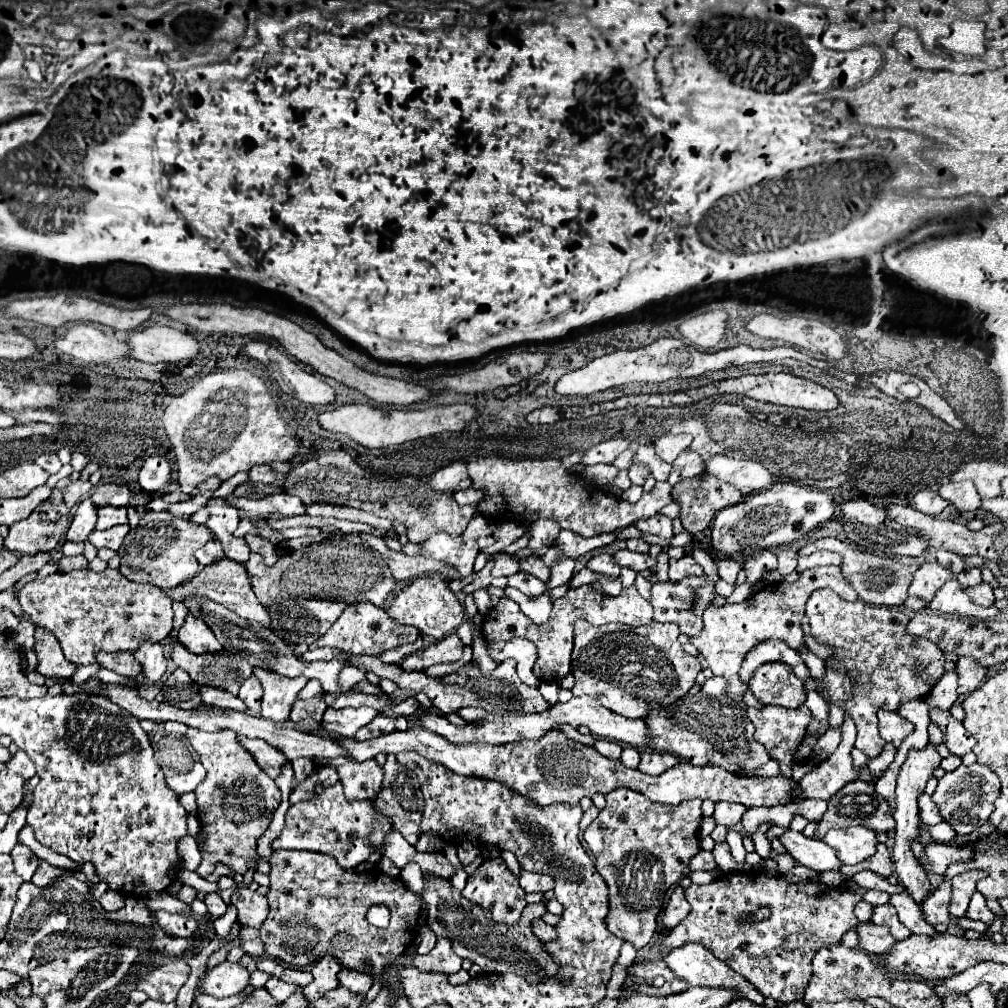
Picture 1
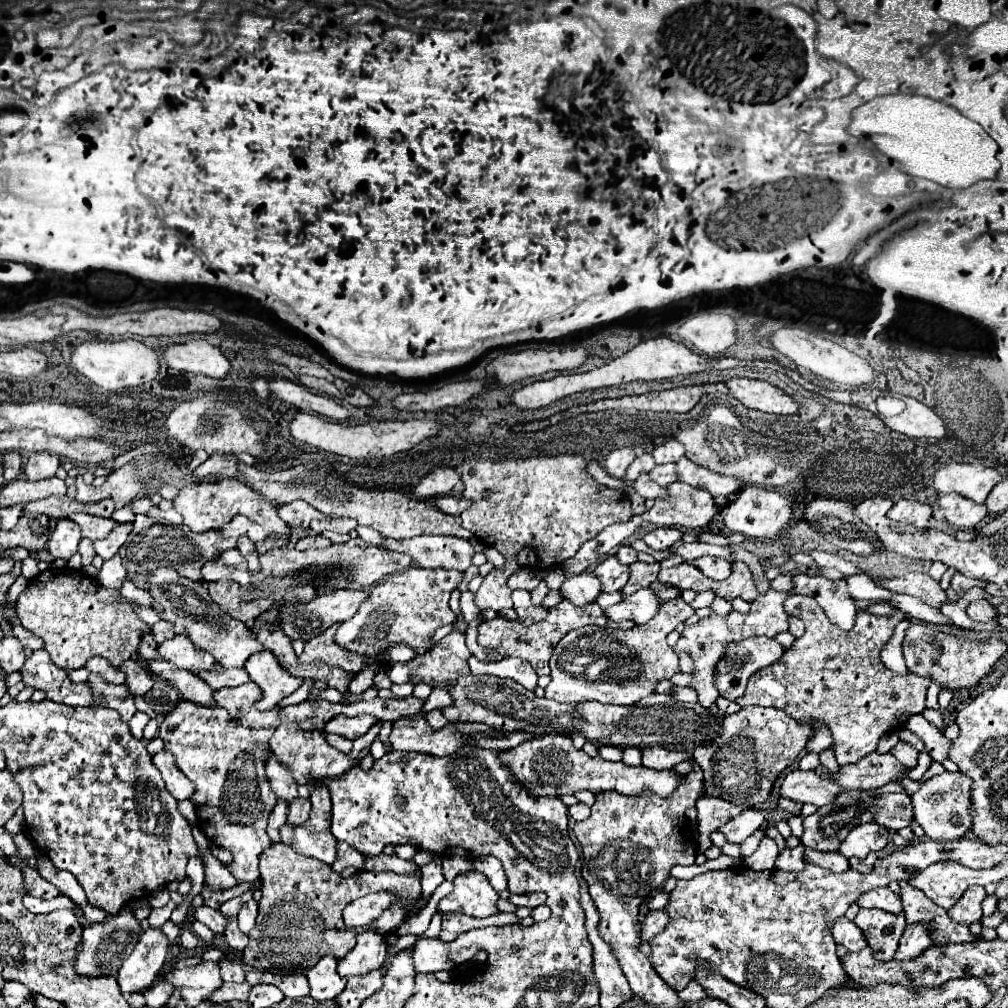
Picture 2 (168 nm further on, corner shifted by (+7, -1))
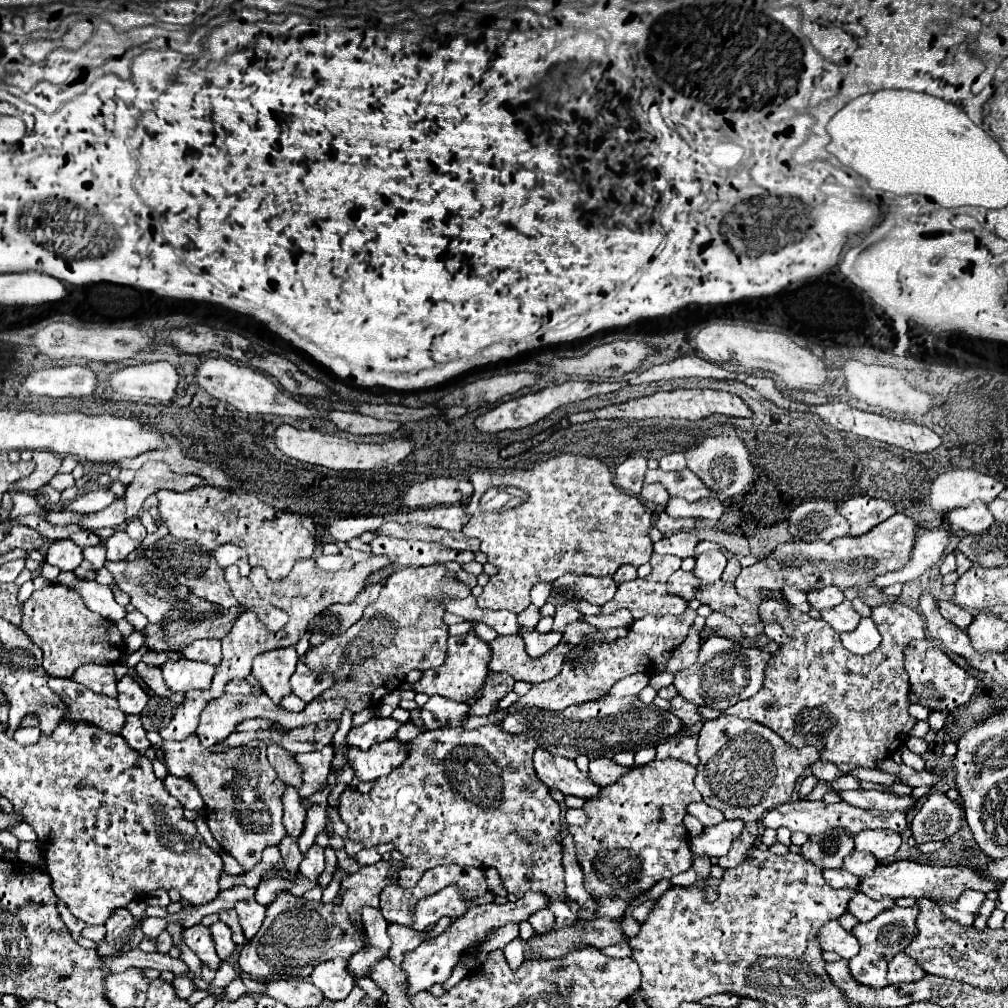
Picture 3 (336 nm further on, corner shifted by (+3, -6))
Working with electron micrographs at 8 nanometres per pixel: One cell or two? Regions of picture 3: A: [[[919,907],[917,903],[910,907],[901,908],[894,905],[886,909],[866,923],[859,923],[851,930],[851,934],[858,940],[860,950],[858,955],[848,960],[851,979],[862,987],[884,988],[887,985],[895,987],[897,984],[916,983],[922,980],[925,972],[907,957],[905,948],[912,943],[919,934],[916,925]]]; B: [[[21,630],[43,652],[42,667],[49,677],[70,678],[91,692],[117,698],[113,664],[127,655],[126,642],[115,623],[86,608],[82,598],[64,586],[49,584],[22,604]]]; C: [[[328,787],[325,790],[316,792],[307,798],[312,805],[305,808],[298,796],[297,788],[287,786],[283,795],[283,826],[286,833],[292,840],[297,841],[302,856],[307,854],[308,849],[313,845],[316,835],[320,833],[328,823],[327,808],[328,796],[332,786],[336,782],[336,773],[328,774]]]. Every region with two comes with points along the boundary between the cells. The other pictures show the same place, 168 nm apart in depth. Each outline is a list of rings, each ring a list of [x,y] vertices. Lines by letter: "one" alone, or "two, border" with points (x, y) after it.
A: two, border (904, 951), (900, 951), (887, 964), (887, 984)
B: two, border (112, 667), (95, 663), (84, 663), (78, 666), (70, 676)
C: two, border (307, 808), (303, 829), (297, 840)

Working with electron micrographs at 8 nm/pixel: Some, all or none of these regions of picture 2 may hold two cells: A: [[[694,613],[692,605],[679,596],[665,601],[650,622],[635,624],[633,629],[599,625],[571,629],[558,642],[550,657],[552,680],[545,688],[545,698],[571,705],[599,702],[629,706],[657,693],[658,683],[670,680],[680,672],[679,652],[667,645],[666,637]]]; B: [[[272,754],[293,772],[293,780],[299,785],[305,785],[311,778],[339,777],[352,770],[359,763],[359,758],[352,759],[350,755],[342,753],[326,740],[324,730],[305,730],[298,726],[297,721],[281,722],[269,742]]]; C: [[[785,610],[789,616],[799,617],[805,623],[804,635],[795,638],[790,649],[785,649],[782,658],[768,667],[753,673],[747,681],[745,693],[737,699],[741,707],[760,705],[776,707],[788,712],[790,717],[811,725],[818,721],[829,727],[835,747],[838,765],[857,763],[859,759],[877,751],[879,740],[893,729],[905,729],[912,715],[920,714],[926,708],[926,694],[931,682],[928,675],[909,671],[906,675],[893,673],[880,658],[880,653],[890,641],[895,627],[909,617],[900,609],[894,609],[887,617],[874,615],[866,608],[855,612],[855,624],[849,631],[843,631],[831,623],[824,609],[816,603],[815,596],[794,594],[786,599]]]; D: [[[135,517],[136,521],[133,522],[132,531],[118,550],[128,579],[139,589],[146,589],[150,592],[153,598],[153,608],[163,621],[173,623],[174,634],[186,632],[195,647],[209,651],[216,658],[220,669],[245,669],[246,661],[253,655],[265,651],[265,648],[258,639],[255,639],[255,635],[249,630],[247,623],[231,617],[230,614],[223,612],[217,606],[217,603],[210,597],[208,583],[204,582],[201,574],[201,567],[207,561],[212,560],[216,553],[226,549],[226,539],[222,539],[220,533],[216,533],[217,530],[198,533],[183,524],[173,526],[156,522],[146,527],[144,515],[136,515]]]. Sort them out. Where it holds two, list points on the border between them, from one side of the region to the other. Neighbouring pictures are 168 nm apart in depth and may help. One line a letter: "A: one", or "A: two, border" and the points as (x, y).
A: one
B: one
C: one
D: two, border (203, 581), (187, 578), (170, 567), (159, 567), (148, 578), (147, 589)

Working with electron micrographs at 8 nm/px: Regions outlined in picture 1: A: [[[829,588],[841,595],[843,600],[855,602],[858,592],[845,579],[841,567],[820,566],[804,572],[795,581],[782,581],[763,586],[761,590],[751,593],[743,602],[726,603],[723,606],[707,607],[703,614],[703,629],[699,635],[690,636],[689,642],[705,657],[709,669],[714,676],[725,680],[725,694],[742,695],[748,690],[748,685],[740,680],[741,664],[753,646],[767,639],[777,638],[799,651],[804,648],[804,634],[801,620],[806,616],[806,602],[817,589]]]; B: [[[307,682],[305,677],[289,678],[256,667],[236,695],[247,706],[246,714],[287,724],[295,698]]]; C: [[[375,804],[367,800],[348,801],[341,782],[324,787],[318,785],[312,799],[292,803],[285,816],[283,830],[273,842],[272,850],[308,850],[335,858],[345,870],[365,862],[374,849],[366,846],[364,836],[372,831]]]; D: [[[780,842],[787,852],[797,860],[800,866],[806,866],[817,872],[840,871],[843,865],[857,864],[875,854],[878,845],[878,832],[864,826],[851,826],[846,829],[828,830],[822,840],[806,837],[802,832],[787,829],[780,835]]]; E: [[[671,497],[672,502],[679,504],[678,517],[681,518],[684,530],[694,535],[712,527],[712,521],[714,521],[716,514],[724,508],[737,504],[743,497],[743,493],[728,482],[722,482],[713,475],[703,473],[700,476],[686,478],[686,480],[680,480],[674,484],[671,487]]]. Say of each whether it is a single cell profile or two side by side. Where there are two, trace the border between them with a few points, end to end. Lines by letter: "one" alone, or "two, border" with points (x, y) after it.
A: one
B: two, border (252, 675), (258, 680), (262, 688), (260, 716)
C: one
D: two, border (822, 841), (836, 851), (837, 857), (844, 864)
E: one

